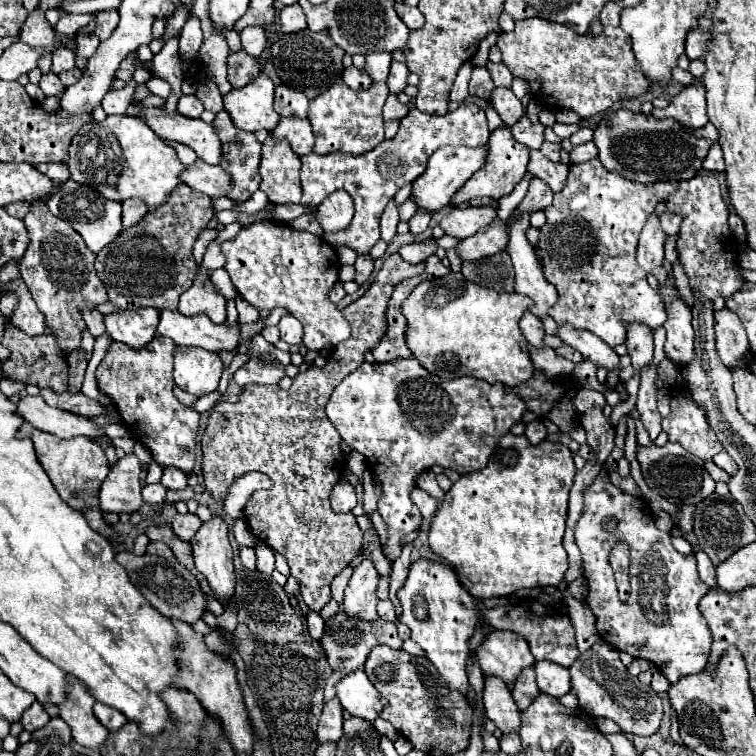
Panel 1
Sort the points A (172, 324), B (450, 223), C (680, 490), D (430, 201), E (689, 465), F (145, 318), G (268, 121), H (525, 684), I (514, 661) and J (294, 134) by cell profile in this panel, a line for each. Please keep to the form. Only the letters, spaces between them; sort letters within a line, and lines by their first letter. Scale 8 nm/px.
A
B
C E
D
F
G
H
I
J

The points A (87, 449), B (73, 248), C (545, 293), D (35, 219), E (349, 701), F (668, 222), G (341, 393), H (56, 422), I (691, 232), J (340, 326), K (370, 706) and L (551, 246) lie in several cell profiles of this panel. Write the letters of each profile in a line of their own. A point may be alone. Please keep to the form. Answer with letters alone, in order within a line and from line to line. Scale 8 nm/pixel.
A
B D
C
E K
F
G
H
I
J
L

